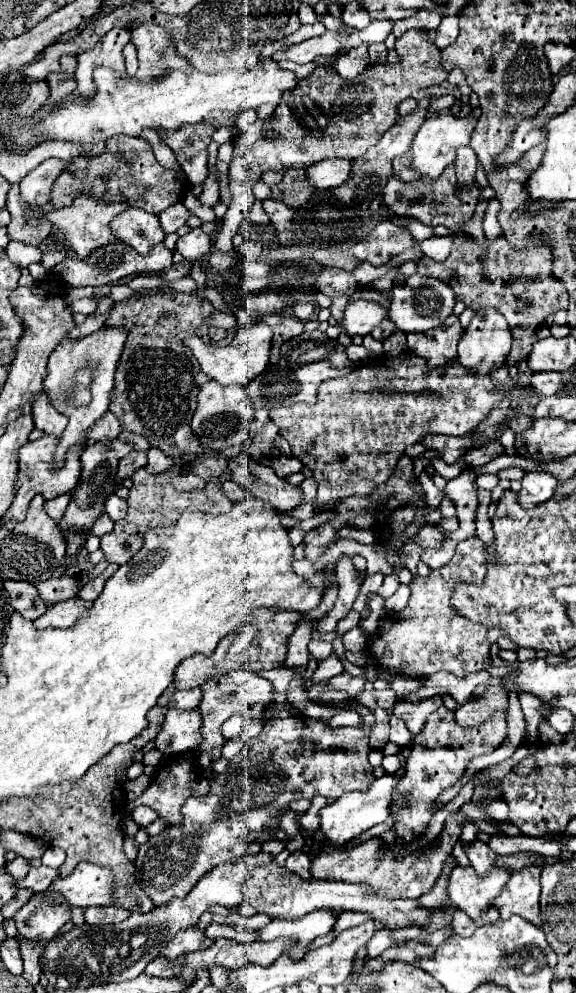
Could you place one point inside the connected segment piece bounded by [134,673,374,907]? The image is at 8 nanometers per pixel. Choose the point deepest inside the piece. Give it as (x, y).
(295, 757)

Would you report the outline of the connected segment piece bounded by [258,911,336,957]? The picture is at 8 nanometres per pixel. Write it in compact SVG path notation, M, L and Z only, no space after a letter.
M312 911L300 919L272 919L266 927L258 931L258 939L274 939L274 937L296 937L298 945L290 951L292 957L302 957L306 947L322 935L328 935L336 925L336 915L330 911Z

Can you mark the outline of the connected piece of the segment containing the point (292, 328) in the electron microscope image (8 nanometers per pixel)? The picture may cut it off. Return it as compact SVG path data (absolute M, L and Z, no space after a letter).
M266 317L264 319L272 329L274 329L274 347L272 347L272 363L278 363L280 361L280 357L282 357L282 353L280 353L280 347L284 345L284 343L288 343L290 339L294 339L294 337L298 337L298 335L302 335L304 333L304 323L300 321L300 319L296 319L296 317Z

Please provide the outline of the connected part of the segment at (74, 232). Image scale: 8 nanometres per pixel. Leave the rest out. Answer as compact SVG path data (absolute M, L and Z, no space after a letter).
M78 197L70 207L62 207L62 209L48 213L46 219L58 231L60 243L64 243L68 249L74 249L76 257L84 259L88 257L88 253L96 251L98 247L118 241L110 231L110 221L126 209L130 209L130 205L124 201L124 197L116 197L116 201L110 201L110 203L104 203L96 197Z

